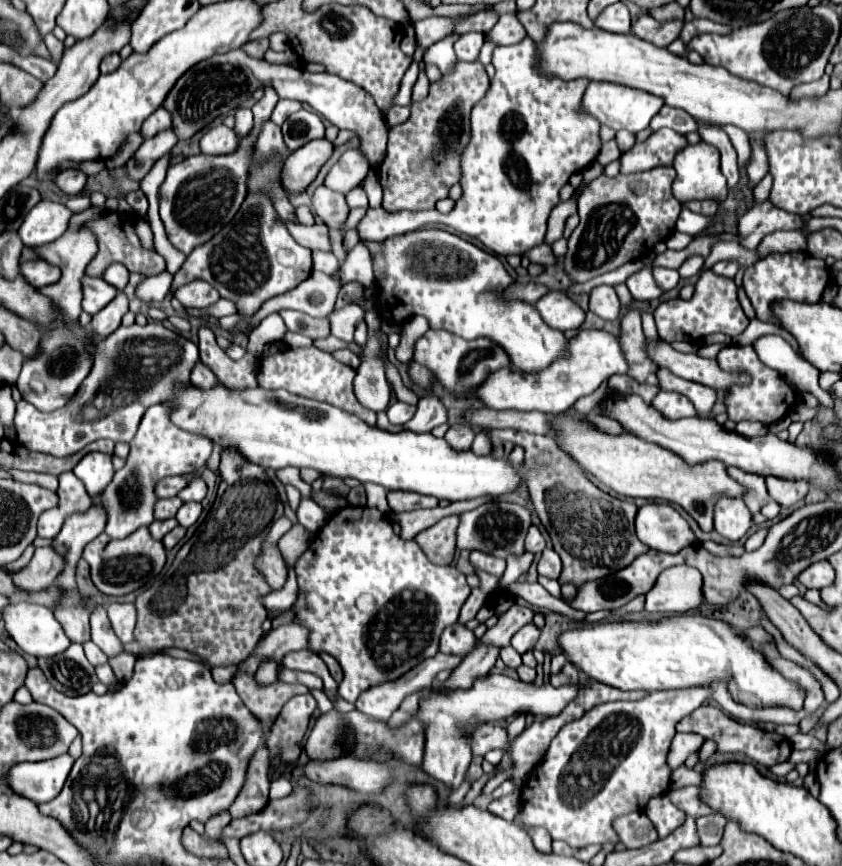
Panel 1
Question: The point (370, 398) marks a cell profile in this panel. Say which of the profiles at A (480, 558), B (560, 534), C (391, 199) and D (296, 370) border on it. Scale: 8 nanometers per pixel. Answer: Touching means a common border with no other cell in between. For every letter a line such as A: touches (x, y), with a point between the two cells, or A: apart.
A: apart
B: apart
C: apart
D: touches (356, 396)

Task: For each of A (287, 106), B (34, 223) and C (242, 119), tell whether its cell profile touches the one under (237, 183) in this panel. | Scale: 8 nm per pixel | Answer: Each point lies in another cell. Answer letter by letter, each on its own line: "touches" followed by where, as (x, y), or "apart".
A: touches (273, 109)
B: apart
C: touches (253, 124)

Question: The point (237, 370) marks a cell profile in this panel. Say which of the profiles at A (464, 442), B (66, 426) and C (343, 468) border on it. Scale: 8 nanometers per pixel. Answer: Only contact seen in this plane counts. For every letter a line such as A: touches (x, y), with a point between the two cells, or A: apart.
A: apart
B: touches (198, 352)
C: touches (235, 390)

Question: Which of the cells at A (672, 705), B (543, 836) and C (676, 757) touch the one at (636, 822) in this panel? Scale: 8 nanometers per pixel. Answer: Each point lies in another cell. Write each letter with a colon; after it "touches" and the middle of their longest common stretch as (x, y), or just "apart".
A: touches (617, 817)
B: apart
C: apart

